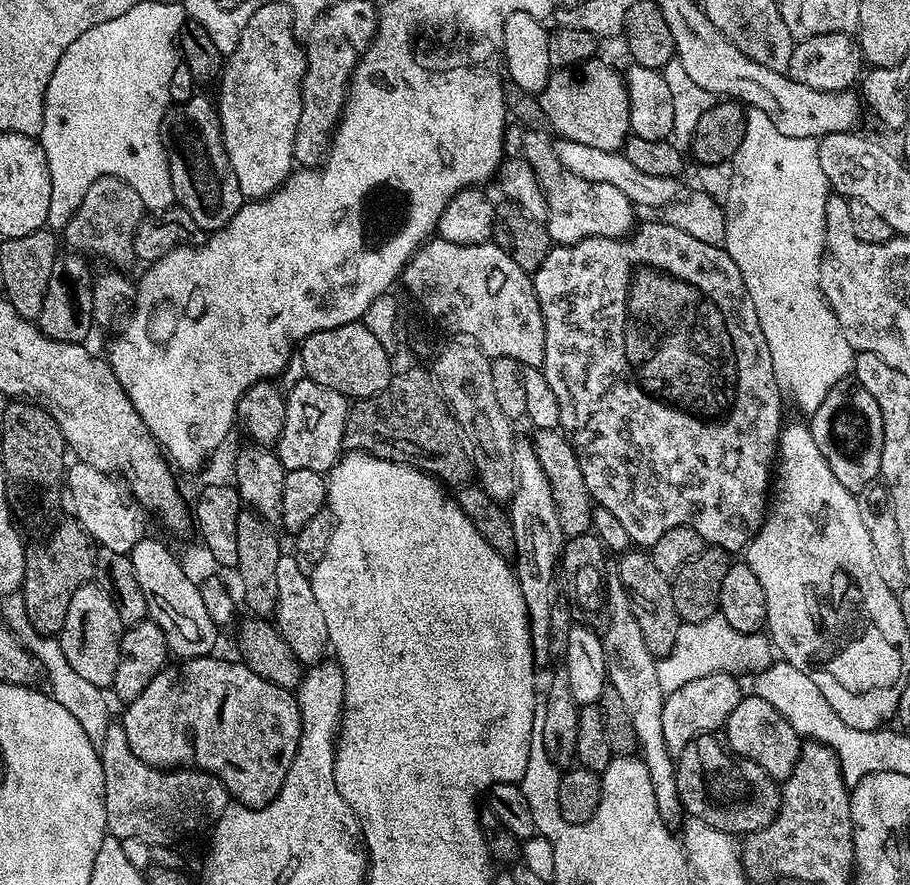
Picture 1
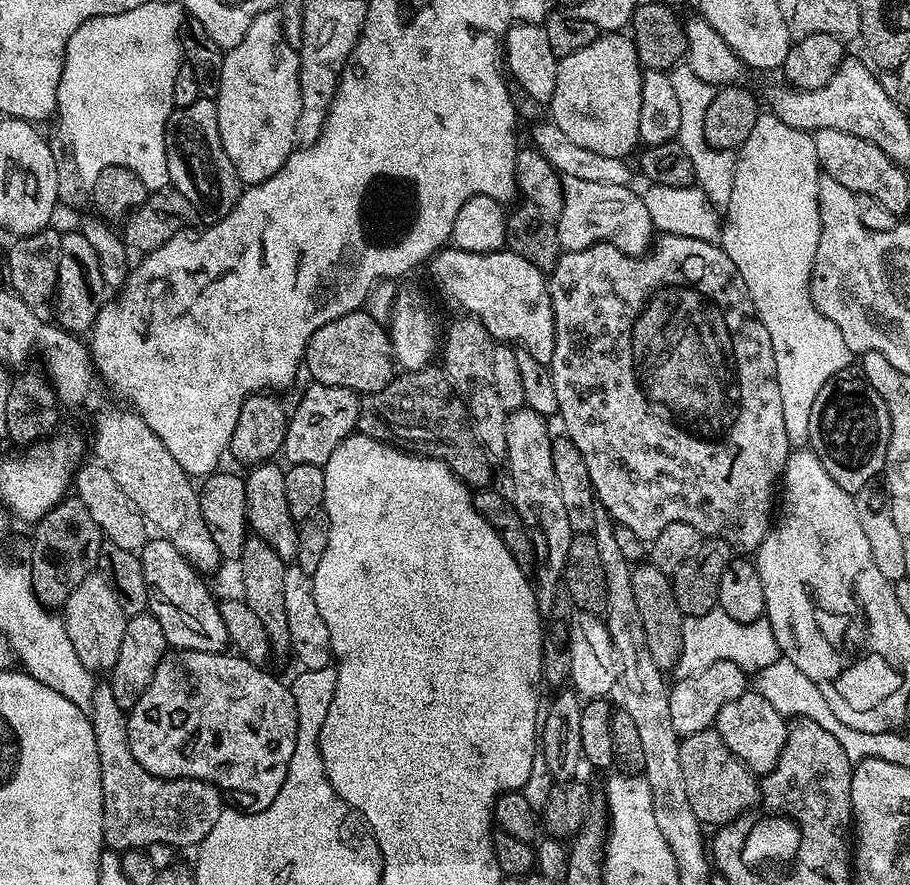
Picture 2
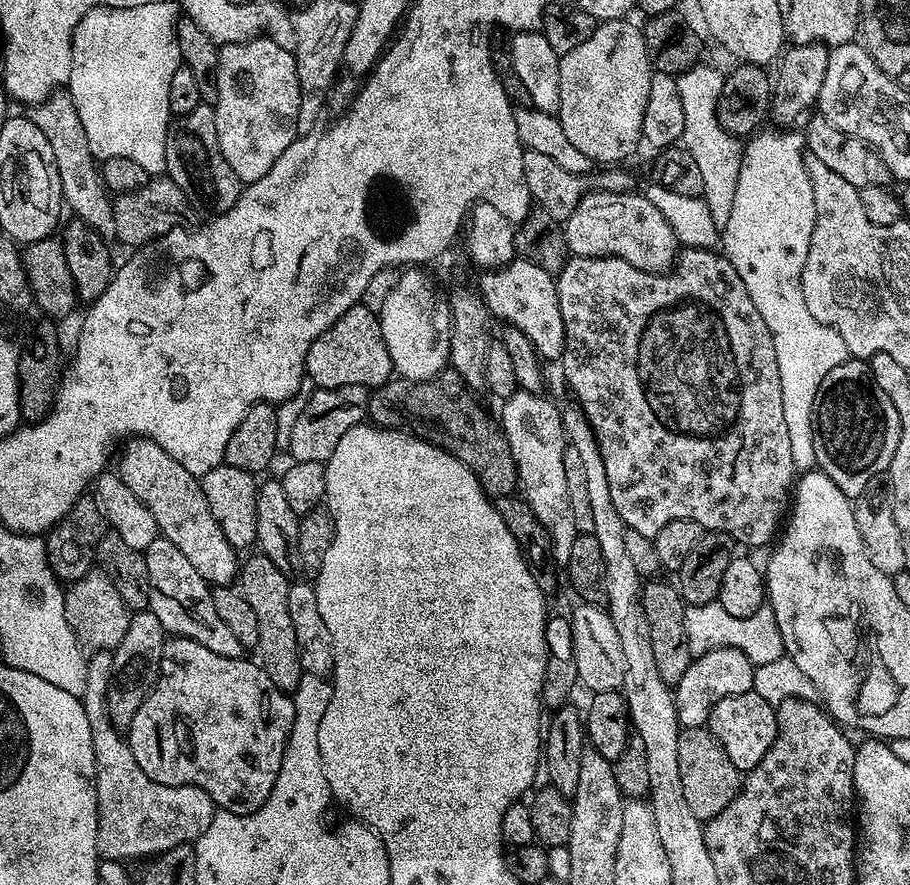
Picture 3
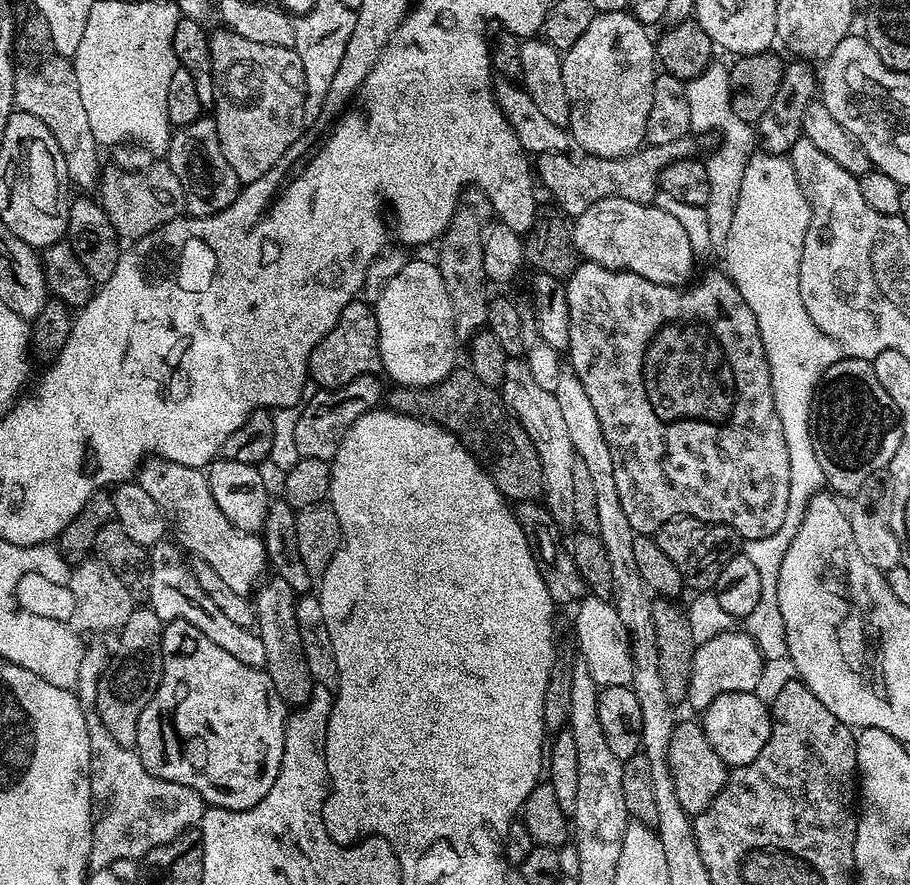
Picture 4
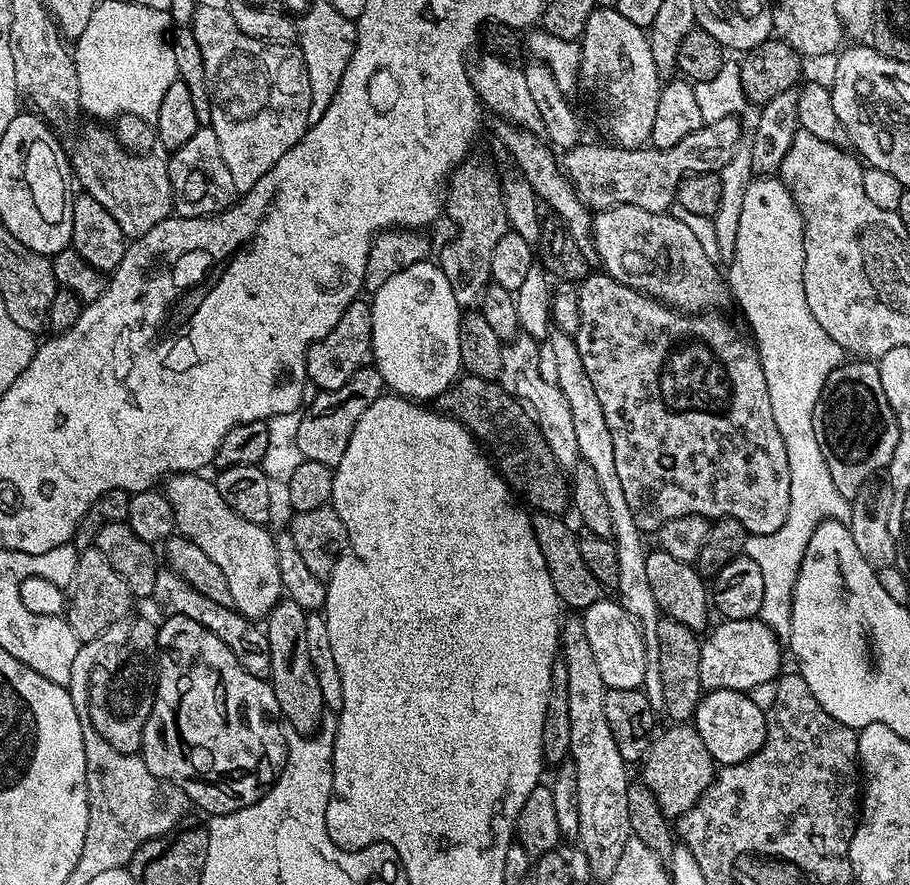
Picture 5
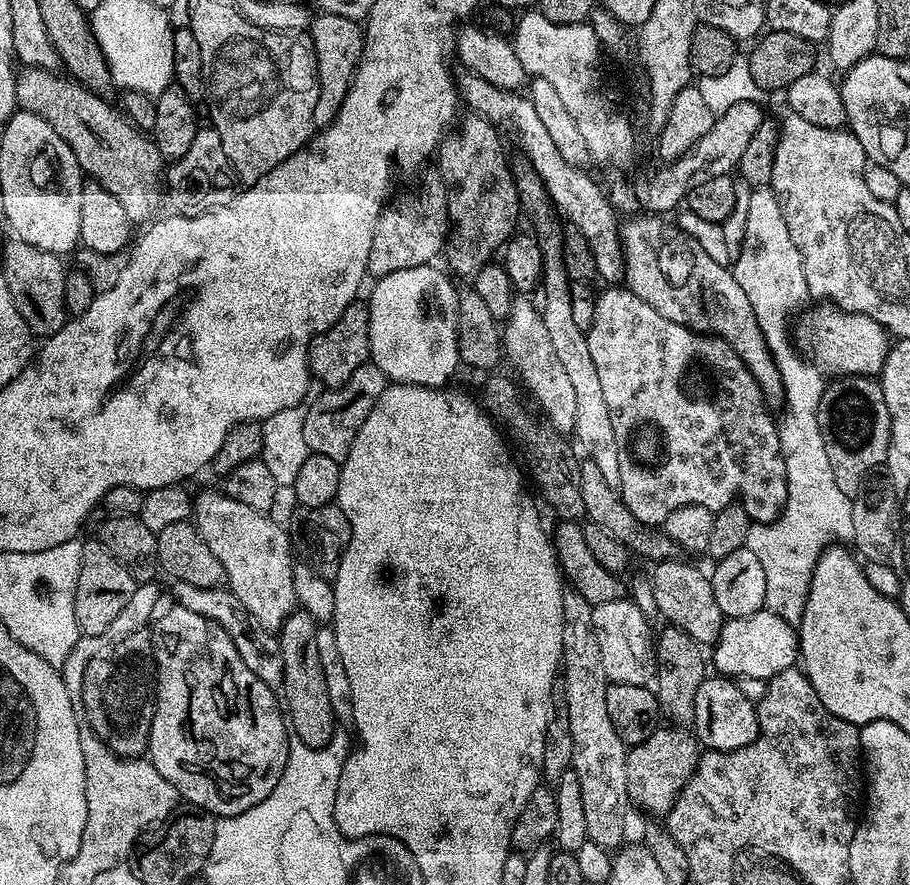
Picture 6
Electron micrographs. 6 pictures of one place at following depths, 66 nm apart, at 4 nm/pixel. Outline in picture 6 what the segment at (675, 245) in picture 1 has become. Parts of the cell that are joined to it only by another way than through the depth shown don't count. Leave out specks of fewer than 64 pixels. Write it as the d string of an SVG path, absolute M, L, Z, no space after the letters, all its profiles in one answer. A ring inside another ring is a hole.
M628 286L622 288L608 288L596 300L596 313L592 316L592 325L587 325L586 335L590 346L590 356L594 358L594 370L598 370L598 378L602 385L602 398L606 398L610 426L614 430L614 438L618 446L618 470L620 471L619 491L622 493L628 509L637 521L644 526L663 525L664 519L678 506L687 504L701 504L711 512L720 512L724 507L737 502L743 502L745 510L751 519L758 524L770 524L784 509L788 497L788 479L784 454L780 450L780 433L777 421L772 421L766 413L760 412L766 408L766 401L760 395L760 385L749 374L746 366L738 358L738 354L730 351L724 341L717 336L706 336L695 333L692 329L682 326L678 322L670 322L670 318L662 318L654 306L642 302Z

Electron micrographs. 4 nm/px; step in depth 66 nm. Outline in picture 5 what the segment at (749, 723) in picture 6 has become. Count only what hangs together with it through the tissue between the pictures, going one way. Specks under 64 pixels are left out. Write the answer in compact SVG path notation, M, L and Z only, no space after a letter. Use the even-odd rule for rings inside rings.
M738 690L705 691L694 717L694 727L702 742L706 742L706 750L710 750L713 760L720 766L737 764L753 756L766 738L767 725L765 709L754 706L751 695Z

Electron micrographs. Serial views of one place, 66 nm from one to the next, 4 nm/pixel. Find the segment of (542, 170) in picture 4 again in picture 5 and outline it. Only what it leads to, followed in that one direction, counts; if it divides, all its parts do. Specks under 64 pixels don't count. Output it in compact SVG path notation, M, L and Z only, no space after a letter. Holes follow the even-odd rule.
M735 115L704 123L694 134L686 134L682 142L669 148L603 148L600 144L581 142L562 156L563 173L572 181L577 195L591 209L613 208L619 204L642 206L642 210L668 212L670 194L688 176L697 172L720 173L736 157L741 147L740 124Z

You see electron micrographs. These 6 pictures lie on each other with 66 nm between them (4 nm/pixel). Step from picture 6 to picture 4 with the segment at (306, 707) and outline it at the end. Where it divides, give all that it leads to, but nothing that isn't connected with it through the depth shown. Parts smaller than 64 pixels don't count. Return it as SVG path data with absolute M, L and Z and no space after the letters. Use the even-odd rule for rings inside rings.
M275 574L269 575L254 592L256 628L258 635L262 638L262 646L266 650L264 668L274 690L278 690L278 694L288 706L305 704L314 687L302 646L302 634L298 634L297 599L298 593L287 582L282 582L282 578Z

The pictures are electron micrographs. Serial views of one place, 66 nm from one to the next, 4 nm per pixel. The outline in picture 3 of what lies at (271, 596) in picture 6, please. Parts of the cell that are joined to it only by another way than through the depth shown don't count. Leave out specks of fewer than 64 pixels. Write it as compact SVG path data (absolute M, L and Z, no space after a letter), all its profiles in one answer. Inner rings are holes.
M132 438L123 448L118 467L120 480L149 508L159 535L174 542L174 546L178 546L178 550L182 550L183 556L190 561L190 566L194 566L194 570L198 570L209 585L231 585L238 576L238 552L230 546L230 542L226 542L222 528L214 522L214 514L210 514L198 477L190 474L182 462L170 458L170 454L152 440Z

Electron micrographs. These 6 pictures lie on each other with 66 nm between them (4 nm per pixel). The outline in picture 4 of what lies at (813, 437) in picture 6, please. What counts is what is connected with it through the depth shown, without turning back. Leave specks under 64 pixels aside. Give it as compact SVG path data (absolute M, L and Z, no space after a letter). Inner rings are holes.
M763 150L753 151L742 174L742 190L738 190L738 206L734 206L730 238L726 238L726 246L722 249L722 268L728 273L734 286L738 286L738 294L746 298L746 306L754 310L754 318L762 334L762 346L766 350L770 386L774 390L774 410L778 410L778 422L782 422L782 438L786 438L786 458L790 458L790 502L786 506L786 522L782 522L782 526L778 526L774 534L757 540L745 540L742 544L742 554L750 558L750 562L754 562L762 578L762 598L758 598L758 606L754 606L754 610L746 618L746 631L760 647L760 653L765 660L788 655L786 626L782 626L782 610L778 610L778 570L794 534L798 534L802 526L808 503L826 484L822 465L818 463L818 454L814 454L812 402L816 398L816 388L820 385L822 374L830 370L834 362L842 359L840 347L826 334L822 334L822 330L818 330L814 322L810 322L810 314L806 314L806 306L802 306L802 294L798 290L802 246L806 242L806 230L809 226L810 206L806 202L806 194L802 194L798 186L798 174L794 174L791 159L787 155L775 156Z

